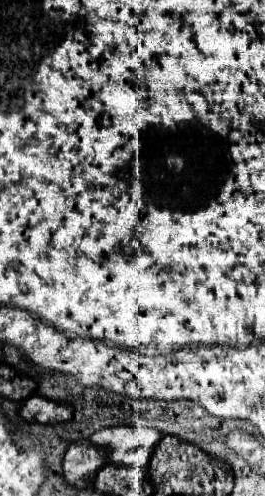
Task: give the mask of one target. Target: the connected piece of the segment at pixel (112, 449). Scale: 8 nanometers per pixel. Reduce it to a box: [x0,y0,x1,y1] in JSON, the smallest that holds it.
[89,427,163,467]

